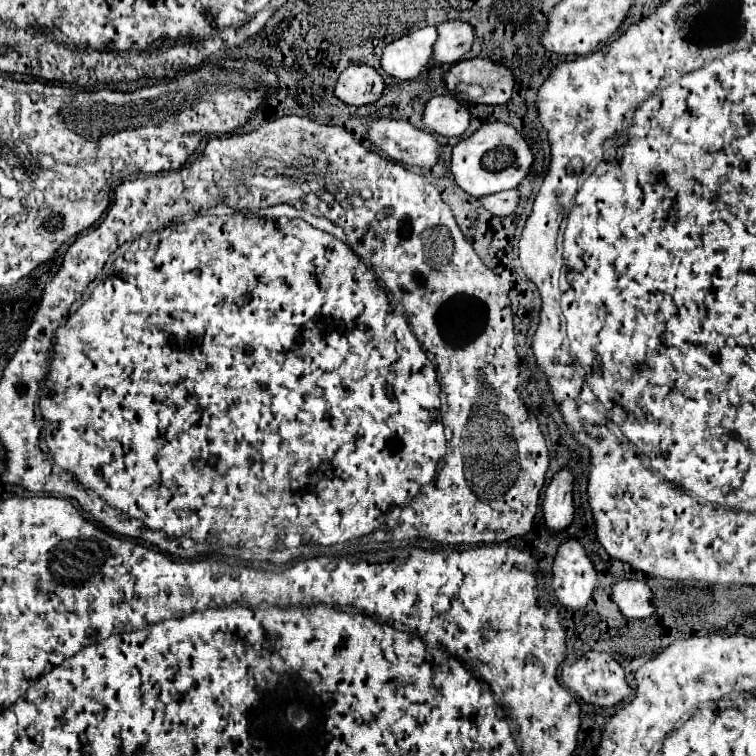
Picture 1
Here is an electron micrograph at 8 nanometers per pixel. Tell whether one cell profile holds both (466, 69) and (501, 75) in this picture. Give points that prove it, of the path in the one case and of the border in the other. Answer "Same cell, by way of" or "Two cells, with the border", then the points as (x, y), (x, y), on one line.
Same cell, by way of (484, 76)

